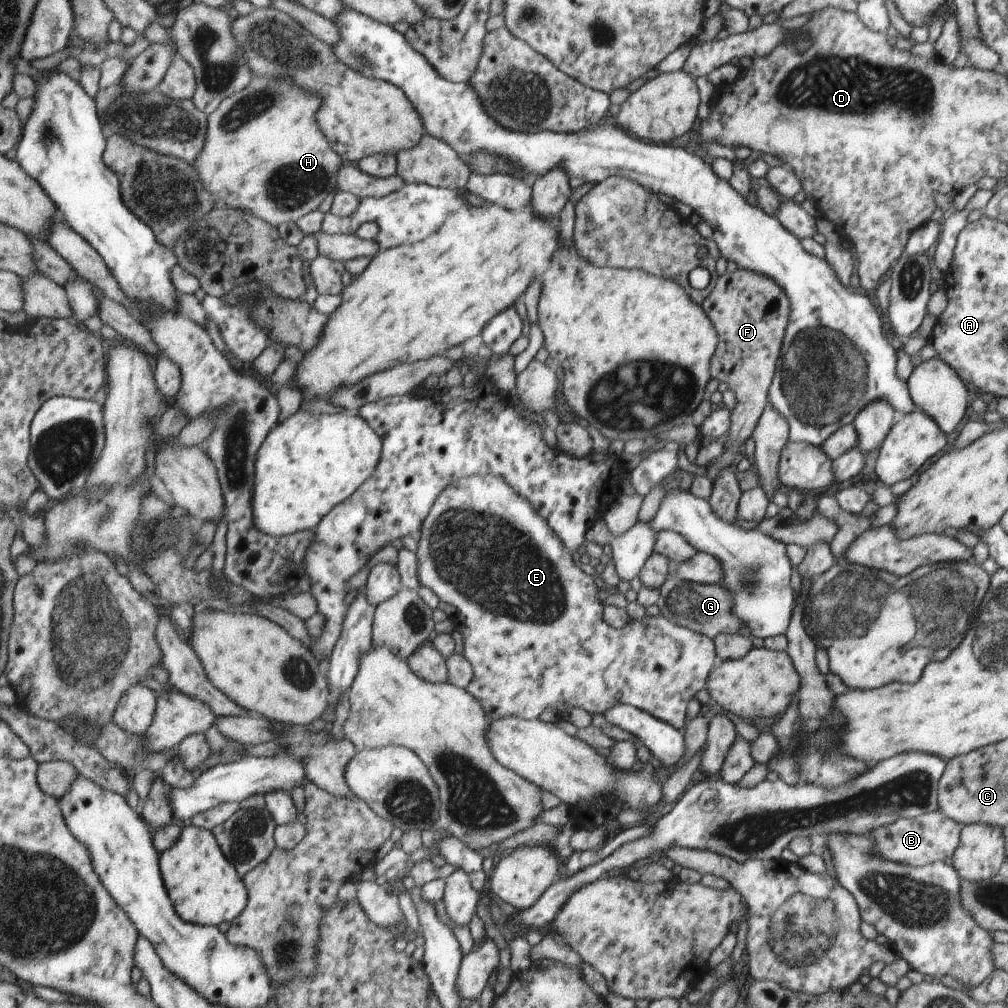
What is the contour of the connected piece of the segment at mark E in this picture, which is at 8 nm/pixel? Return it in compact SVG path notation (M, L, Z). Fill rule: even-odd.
M486 474L469 475L461 479L455 479L454 483L447 485L438 494L430 508L429 514L421 524L421 530L417 537L417 548L414 551L417 566L416 577L420 586L426 586L437 596L438 600L455 608L451 620L454 622L455 630L462 635L462 655L472 668L472 679L466 686L466 691L479 700L487 718L490 722L507 717L522 717L523 719L537 719L540 712L545 710L556 712L559 716L567 712L569 708L581 708L587 714L603 714L608 708L618 705L631 705L639 710L647 712L657 720L666 722L676 729L683 728L685 724L685 706L691 696L695 696L697 690L703 688L705 680L708 680L711 666L715 660L713 654L713 643L710 637L691 631L667 620L661 613L654 616L645 615L640 620L630 619L620 629L611 628L602 619L601 602L598 601L597 588L589 575L585 576L573 562L569 552L565 552L563 543L558 536L548 527L531 504L514 491L499 475Z

